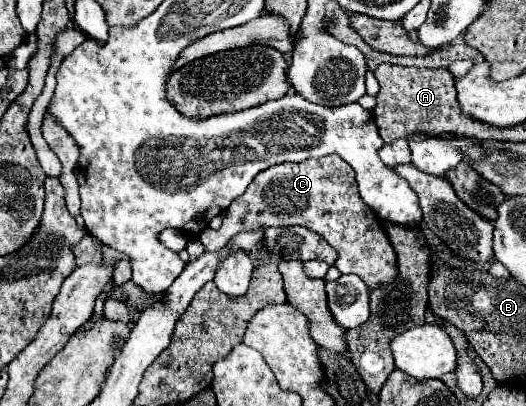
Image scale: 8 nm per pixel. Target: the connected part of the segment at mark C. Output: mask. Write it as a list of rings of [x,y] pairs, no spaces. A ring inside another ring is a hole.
[[[328,155],[322,159],[306,159],[302,163],[282,163],[268,167],[254,177],[246,193],[232,201],[222,217],[224,221],[218,231],[204,229],[198,235],[206,251],[216,251],[224,247],[232,235],[258,229],[262,225],[302,225],[324,237],[338,251],[334,265],[342,273],[358,275],[368,289],[390,285],[390,281],[394,281],[398,275],[396,253],[386,237],[386,231],[378,223],[378,217],[372,213],[372,209],[362,203],[354,169],[342,161],[342,157]]]

